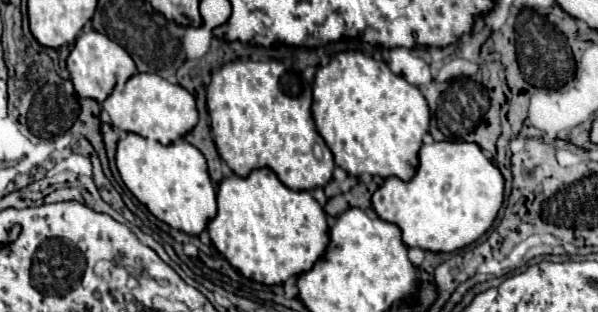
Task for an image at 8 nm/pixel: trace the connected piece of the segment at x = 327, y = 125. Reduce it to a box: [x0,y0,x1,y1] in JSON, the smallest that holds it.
[312,50,430,180]

